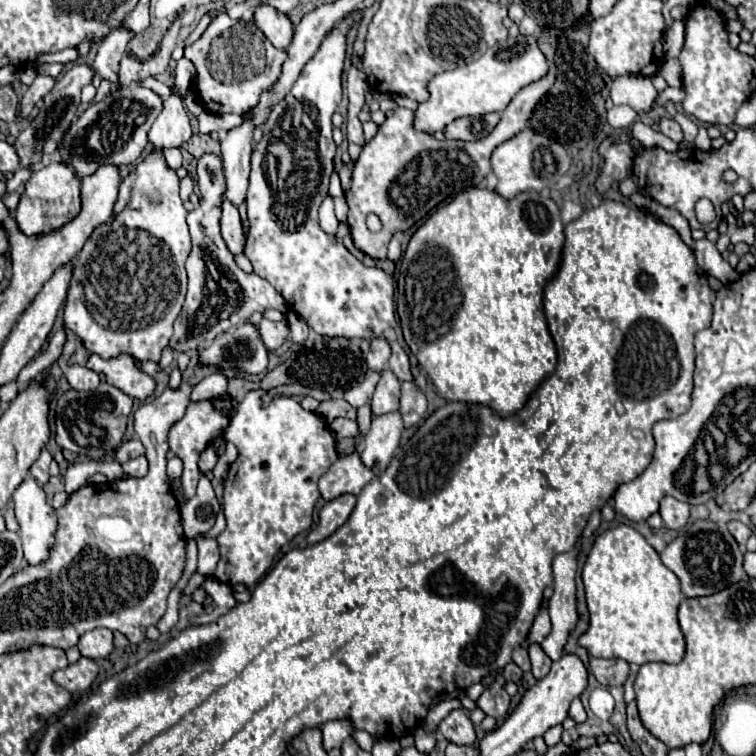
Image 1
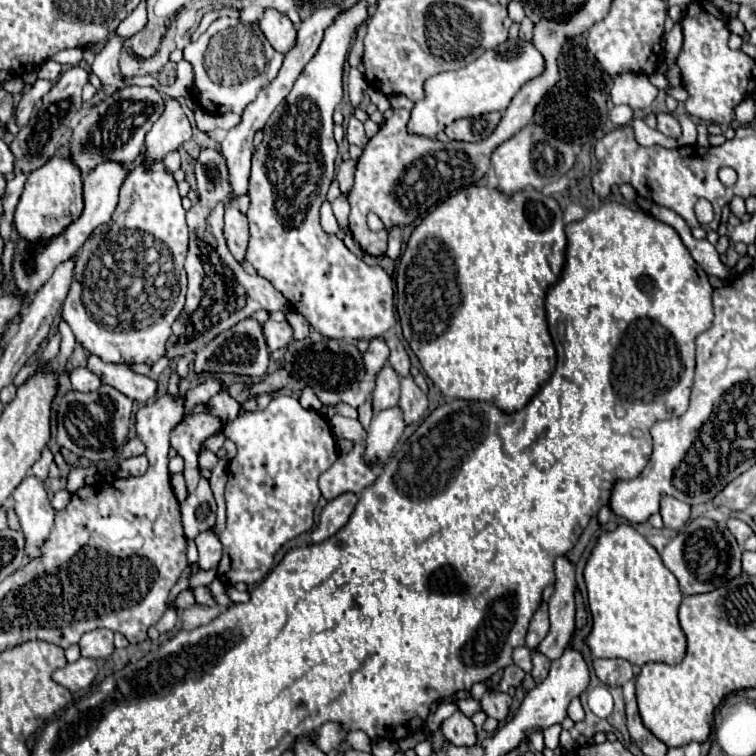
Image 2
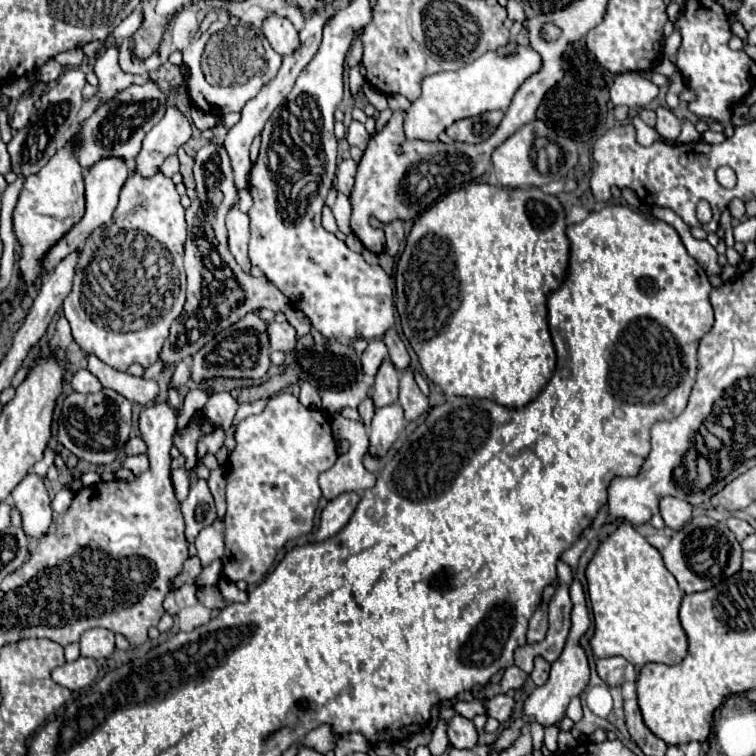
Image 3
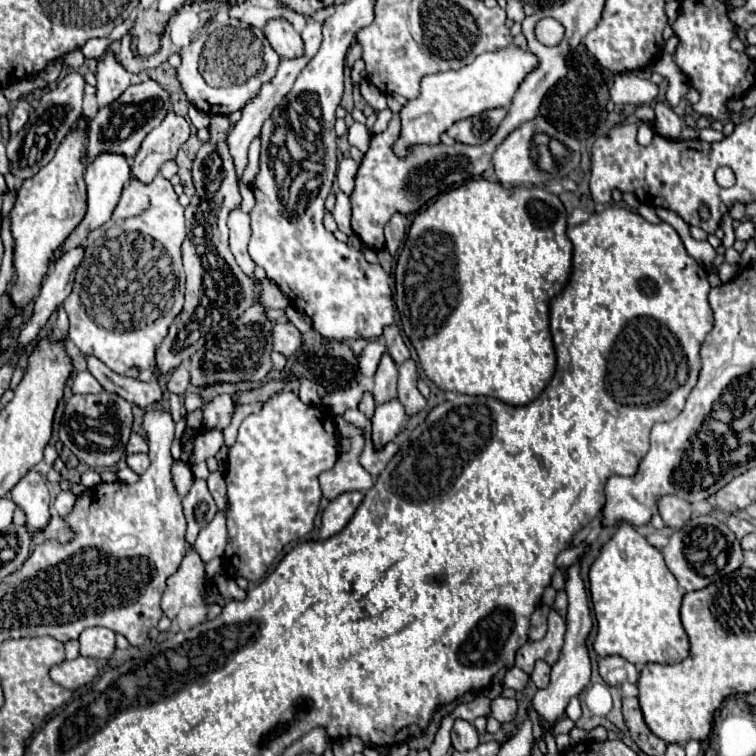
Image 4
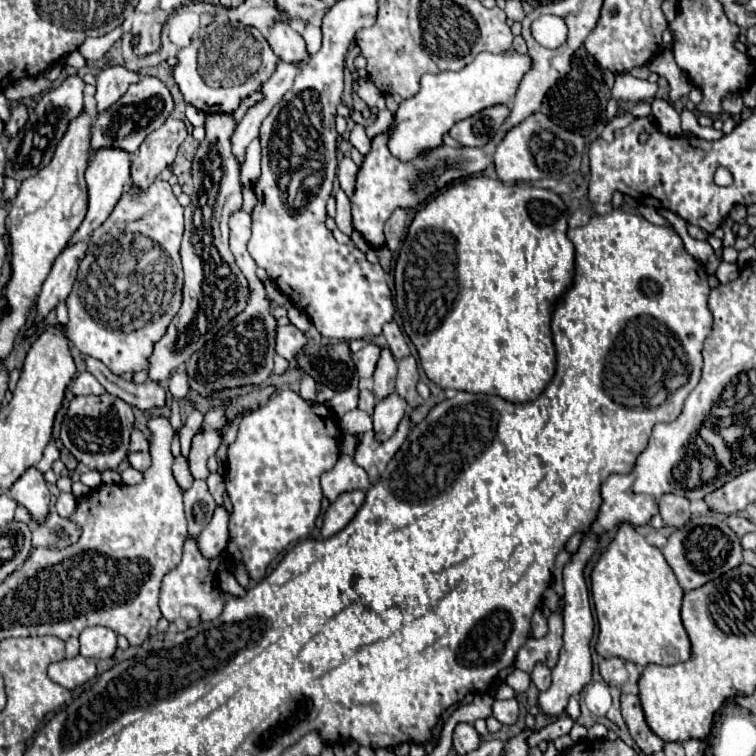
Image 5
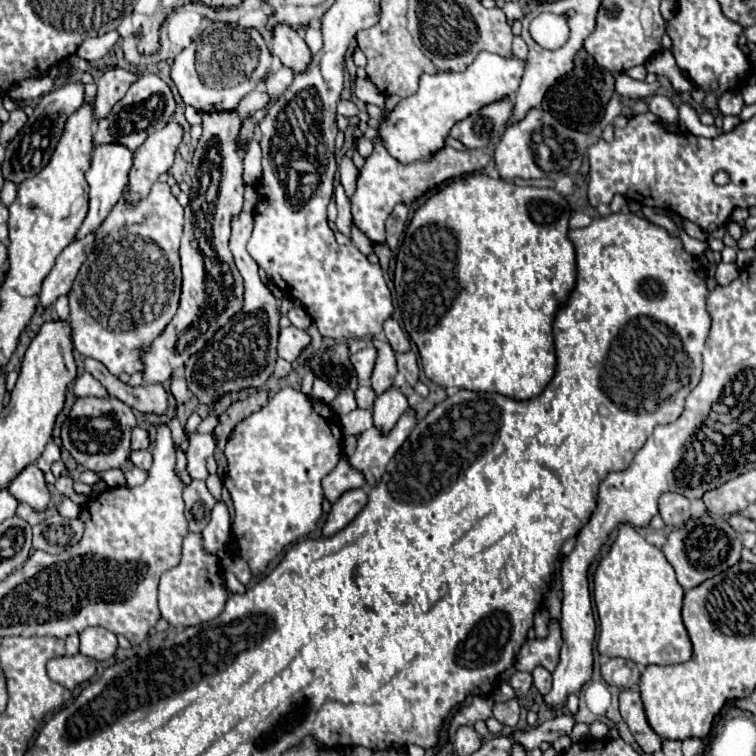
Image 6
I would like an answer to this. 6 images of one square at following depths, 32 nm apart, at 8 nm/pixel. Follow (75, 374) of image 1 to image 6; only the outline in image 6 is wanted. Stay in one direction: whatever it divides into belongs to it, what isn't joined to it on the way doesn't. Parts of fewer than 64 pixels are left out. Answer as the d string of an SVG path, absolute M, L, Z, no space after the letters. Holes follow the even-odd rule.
M88 372L74 380L74 394L76 396L108 396L106 388Z

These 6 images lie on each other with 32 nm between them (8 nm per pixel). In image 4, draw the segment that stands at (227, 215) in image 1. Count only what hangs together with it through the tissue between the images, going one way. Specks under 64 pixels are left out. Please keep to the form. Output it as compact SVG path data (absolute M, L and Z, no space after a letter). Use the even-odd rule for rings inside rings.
M232 210L228 216L228 228L230 228L230 250L242 268L244 274L254 278L254 264L248 256L248 240L250 240L250 220L248 214L240 210Z

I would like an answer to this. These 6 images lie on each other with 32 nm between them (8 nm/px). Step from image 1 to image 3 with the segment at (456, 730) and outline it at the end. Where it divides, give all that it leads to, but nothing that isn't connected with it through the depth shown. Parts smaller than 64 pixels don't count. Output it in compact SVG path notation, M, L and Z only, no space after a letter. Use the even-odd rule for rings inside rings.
M454 714L448 720L446 732L448 732L448 740L454 748L474 748L478 744L478 734L476 734L472 720L468 720L460 714Z

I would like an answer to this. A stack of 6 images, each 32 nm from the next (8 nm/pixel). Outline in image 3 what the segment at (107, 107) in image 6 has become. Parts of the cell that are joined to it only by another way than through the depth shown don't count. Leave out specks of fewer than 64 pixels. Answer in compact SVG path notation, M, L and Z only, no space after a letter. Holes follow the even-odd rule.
M108 44L102 52L98 52L96 62L94 62L94 74L100 80L100 88L98 88L100 100L108 100L128 86L152 82L150 78L132 76L132 74L122 72L122 68L118 66L118 46L116 44Z

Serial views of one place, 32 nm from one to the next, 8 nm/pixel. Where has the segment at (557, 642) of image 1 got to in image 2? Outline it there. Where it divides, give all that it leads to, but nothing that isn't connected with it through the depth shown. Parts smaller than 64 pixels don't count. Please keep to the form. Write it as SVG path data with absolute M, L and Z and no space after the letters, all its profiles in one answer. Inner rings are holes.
M558 556L554 562L556 584L554 594L548 602L550 610L550 632L538 644L538 650L550 660L558 660L566 650L570 636L576 628L576 582L574 582L576 566L568 560L568 556Z

